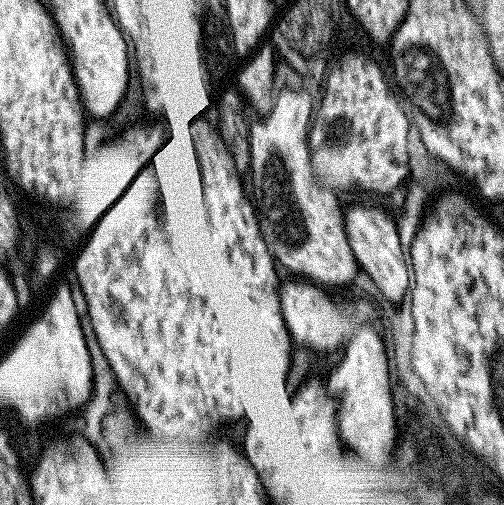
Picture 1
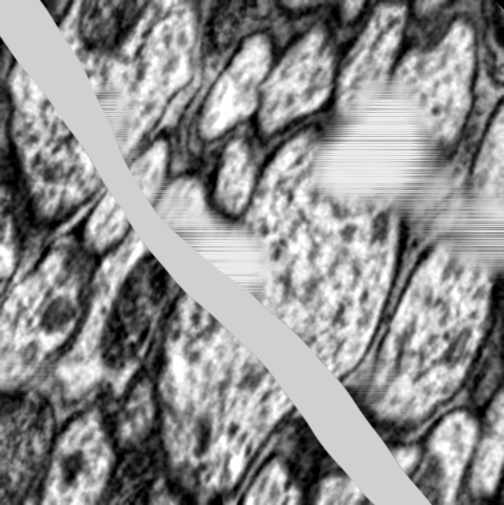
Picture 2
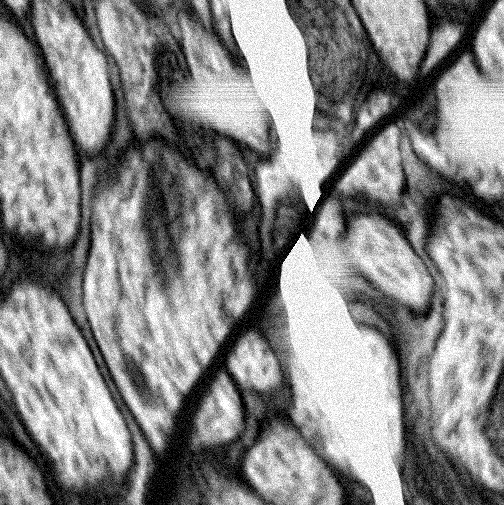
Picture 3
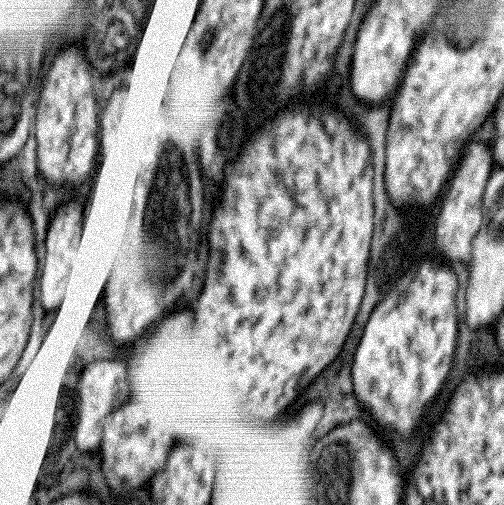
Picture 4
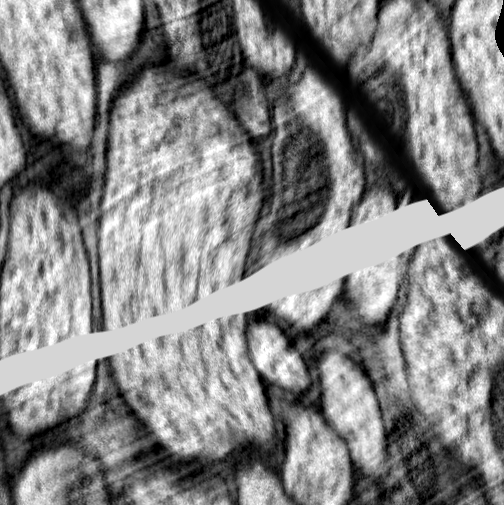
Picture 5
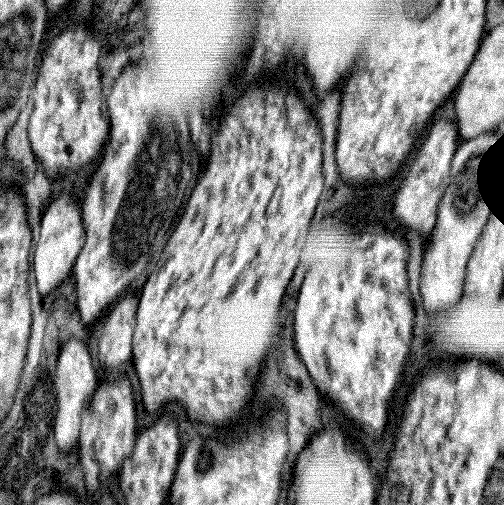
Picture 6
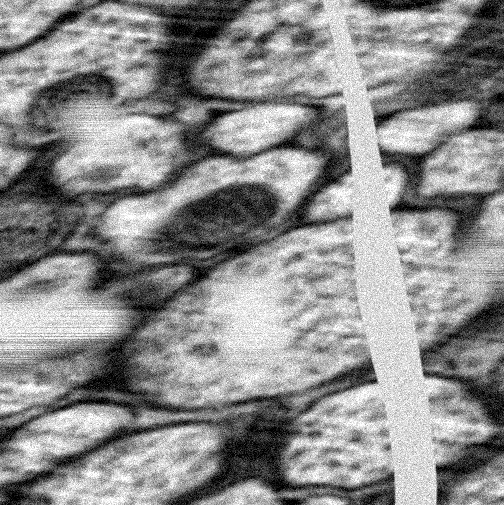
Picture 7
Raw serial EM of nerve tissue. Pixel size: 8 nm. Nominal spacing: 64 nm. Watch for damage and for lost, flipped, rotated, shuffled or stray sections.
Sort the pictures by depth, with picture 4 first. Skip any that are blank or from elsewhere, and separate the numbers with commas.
4, 6, 7, 5, 2, 1, 3

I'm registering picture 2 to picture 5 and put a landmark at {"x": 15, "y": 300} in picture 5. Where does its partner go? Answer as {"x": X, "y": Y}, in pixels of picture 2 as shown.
{"x": 449, "y": 371}

